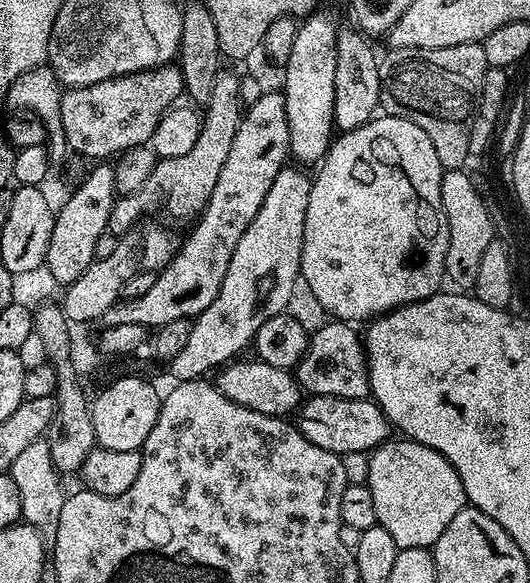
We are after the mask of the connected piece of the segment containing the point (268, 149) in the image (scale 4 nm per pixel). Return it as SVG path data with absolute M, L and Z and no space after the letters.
M262 91L261 97L244 109L239 130L235 130L235 142L231 142L231 150L227 153L227 162L223 162L223 170L219 170L219 182L215 182L215 190L211 190L211 198L206 202L204 212L192 225L194 228L190 230L185 245L182 248L180 245L174 251L168 265L160 269L154 286L147 291L147 294L134 300L124 298L118 300L103 313L100 323L110 328L123 326L123 322L131 322L142 324L147 330L156 330L175 319L192 321L200 312L207 310L207 306L215 302L219 294L219 286L223 286L227 266L231 266L231 254L235 254L235 246L239 246L239 238L243 238L243 230L247 230L247 226L251 226L251 218L259 214L259 206L263 206L263 198L267 198L267 190L271 190L271 182L275 182L275 174L279 174L279 170L286 167L290 156L285 97L280 91Z

